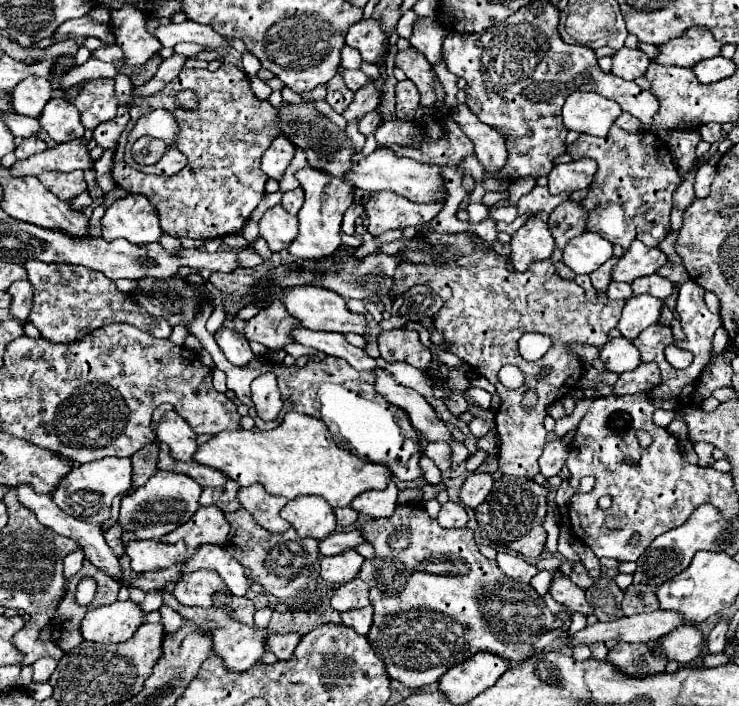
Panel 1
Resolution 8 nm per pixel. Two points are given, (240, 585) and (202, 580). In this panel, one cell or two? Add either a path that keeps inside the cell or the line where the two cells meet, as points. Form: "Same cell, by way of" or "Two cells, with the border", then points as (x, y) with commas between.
Two cells, with the border (178, 576), (185, 577), (188, 574), (196, 573), (198, 570), (203, 569), (213, 570), (213, 573), (218, 573), (219, 577), (224, 580), (229, 593)

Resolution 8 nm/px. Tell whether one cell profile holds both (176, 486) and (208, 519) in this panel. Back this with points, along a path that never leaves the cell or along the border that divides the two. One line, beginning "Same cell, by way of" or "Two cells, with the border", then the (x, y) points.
Two cells, with the border (159, 540), (162, 536), (176, 530), (178, 526), (189, 522), (190, 518), (201, 507)

